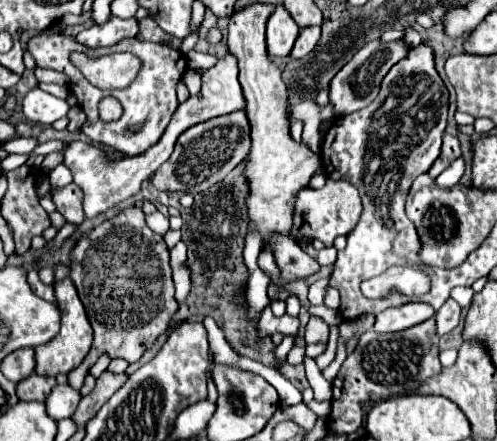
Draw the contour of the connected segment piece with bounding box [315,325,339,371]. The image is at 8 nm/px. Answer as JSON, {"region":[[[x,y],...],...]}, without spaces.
{"region":[[[337,325],[330,326],[330,335],[328,340],[328,346],[324,354],[318,356],[315,360],[320,368],[324,370],[334,360],[336,355],[337,341],[339,337],[339,330]]]}

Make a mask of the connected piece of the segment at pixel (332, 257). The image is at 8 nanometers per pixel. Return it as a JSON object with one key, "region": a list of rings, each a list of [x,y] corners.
{"region":[[[324,248],[314,254],[314,258],[320,262],[320,266],[332,266],[336,262],[336,250],[334,248]]]}

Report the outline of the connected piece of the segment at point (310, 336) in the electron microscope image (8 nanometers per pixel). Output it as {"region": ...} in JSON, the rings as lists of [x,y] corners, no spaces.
{"region":[[[315,316],[310,317],[305,329],[304,340],[306,344],[328,340],[328,324],[321,318]]]}

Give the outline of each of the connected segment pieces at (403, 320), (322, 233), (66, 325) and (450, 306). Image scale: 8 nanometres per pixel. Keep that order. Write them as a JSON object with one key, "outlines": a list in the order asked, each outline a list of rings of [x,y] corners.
{"outlines":[[[[410,302],[398,308],[388,308],[376,316],[374,330],[384,332],[400,332],[406,328],[412,328],[416,324],[426,322],[430,316],[434,316],[434,308],[430,304],[422,302]]],[[[328,178],[324,188],[320,190],[304,188],[296,194],[292,234],[294,238],[320,238],[326,246],[332,246],[336,236],[346,236],[356,226],[360,212],[362,212],[362,204],[356,186],[344,180]]],[[[64,278],[64,280],[58,280],[54,284],[54,294],[56,294],[56,304],[58,304],[58,310],[62,314],[62,328],[60,332],[54,336],[54,340],[34,348],[36,352],[36,374],[42,374],[42,376],[56,376],[60,372],[70,372],[72,368],[76,368],[88,354],[90,346],[92,346],[92,326],[86,318],[86,312],[84,312],[84,306],[76,294],[76,288],[72,284],[70,278]]],[[[448,298],[446,304],[436,312],[436,332],[438,332],[438,336],[444,336],[450,330],[454,330],[458,320],[460,320],[460,306],[452,298]]]]}

